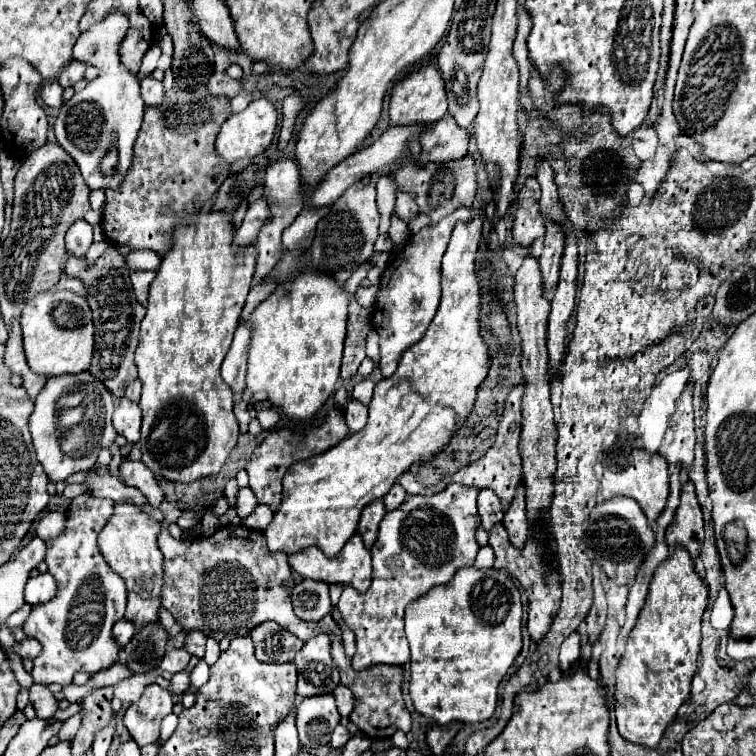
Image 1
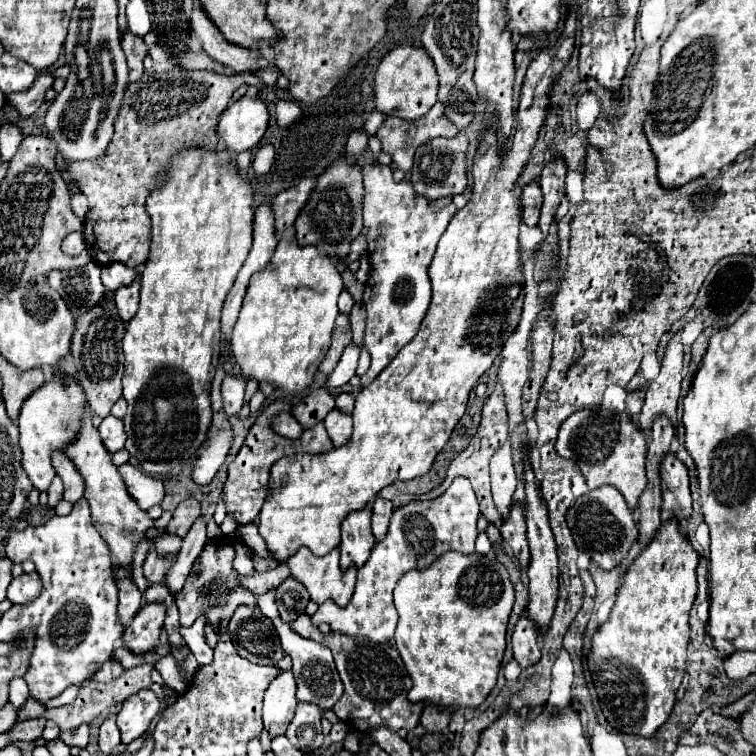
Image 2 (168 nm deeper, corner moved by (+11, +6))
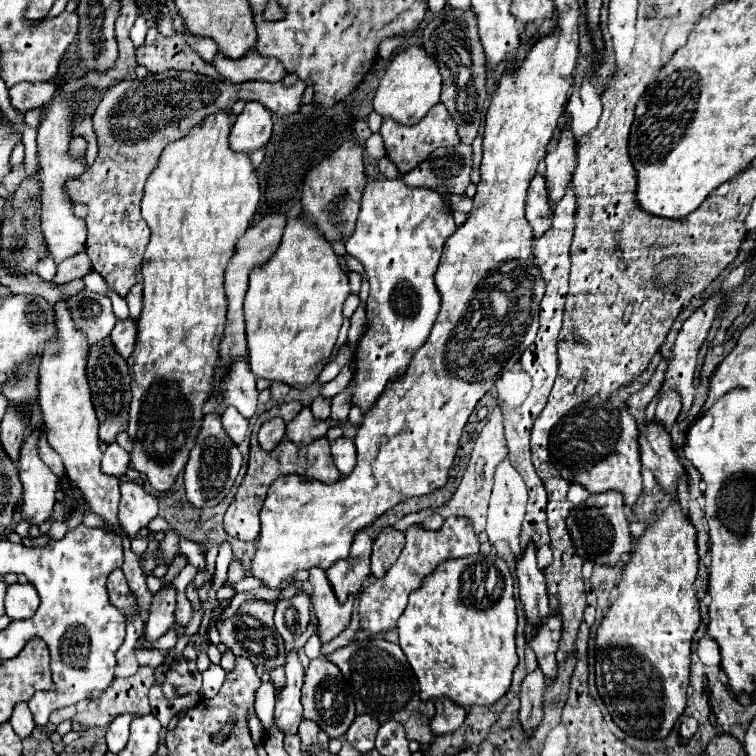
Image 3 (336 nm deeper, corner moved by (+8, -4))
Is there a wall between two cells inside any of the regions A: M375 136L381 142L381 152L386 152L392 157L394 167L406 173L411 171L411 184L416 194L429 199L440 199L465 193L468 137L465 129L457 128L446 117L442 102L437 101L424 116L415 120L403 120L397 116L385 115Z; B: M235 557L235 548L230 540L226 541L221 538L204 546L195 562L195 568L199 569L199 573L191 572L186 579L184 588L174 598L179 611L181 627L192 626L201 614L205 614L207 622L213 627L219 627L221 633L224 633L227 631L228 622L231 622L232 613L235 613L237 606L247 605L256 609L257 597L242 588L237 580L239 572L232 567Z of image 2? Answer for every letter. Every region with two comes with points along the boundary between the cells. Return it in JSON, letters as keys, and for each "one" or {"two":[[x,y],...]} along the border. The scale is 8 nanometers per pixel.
{"A":{"two":[[459,129],[451,137],[434,137],[422,143],[414,152],[411,170]]},"B":"one"}

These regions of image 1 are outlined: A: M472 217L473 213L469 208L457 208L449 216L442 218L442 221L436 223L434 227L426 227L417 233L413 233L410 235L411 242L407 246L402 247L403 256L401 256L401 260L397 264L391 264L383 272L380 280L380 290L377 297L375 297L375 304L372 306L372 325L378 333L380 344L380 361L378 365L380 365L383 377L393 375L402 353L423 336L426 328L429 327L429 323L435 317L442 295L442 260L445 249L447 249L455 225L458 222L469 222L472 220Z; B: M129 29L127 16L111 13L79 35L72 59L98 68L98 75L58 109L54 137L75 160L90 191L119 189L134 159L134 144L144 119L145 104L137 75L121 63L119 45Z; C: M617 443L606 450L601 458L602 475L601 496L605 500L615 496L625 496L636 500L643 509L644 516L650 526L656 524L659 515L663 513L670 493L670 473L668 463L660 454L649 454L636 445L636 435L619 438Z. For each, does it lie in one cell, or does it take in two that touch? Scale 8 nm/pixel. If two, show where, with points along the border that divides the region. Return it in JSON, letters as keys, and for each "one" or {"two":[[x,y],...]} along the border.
{"A":"one","B":"one","C":"one"}

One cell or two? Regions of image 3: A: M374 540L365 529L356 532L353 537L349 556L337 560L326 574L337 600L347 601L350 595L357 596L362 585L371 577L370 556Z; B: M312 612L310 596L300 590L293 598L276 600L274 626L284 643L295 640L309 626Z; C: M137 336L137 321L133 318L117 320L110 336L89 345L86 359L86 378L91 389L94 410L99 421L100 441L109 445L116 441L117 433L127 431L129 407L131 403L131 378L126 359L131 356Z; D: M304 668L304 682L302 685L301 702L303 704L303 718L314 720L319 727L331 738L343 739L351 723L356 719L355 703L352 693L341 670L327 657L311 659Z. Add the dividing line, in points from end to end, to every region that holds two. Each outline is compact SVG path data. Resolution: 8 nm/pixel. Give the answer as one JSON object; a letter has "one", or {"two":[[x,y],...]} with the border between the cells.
{"A":"one","B":"one","C":{"two":[[110,336],[114,347],[126,358]]},"D":"one"}

